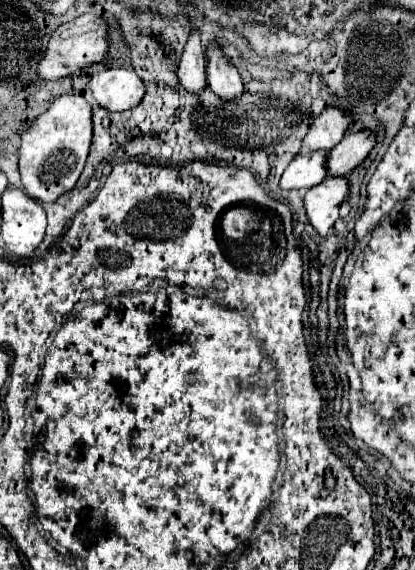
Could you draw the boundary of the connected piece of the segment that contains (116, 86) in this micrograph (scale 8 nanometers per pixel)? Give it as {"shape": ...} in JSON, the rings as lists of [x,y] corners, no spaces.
{"shape":[[[108,68],[92,76],[90,88],[98,104],[110,112],[124,112],[140,104],[144,84],[134,70]]]}

